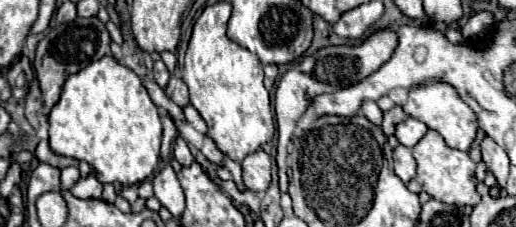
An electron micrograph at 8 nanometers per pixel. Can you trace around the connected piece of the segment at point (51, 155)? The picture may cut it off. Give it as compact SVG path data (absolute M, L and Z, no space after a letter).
M41 140L37 150L35 150L35 156L39 158L39 162L45 162L45 164L51 164L51 166L57 166L57 168L65 168L65 166L79 166L79 162L75 158L67 158L67 156L59 156L51 150L49 142L47 140Z

